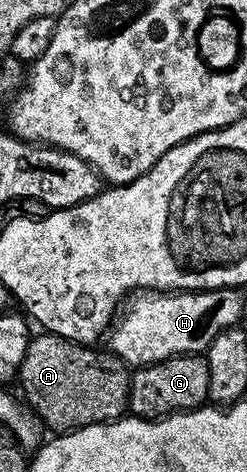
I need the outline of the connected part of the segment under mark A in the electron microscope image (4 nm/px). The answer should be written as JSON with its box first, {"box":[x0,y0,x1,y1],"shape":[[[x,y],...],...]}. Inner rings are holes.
{"box":[19,332,131,432],"shape":[[[41,332],[38,335],[38,338],[37,335],[30,337],[29,347],[21,361],[19,383],[21,382],[21,390],[25,393],[24,401],[32,407],[36,417],[45,426],[49,425],[53,432],[68,432],[91,424],[115,422],[129,410],[131,370],[121,358],[104,349],[97,350],[101,348],[94,348],[89,344],[72,342],[58,334]]]}

